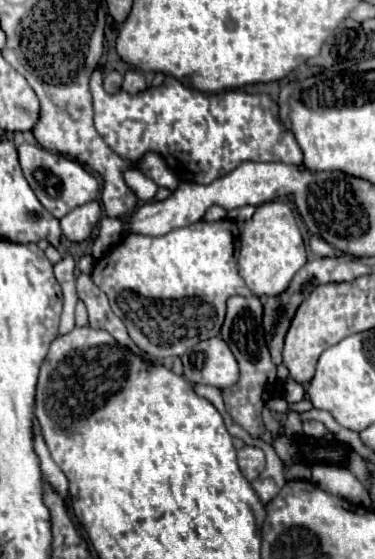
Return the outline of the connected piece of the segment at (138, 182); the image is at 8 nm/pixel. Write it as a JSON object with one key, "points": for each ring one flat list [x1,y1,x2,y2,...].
{"points":[[126,171,124,177,126,177,128,187,138,195,138,199,146,201,146,195,144,195,144,175,140,171]]}

